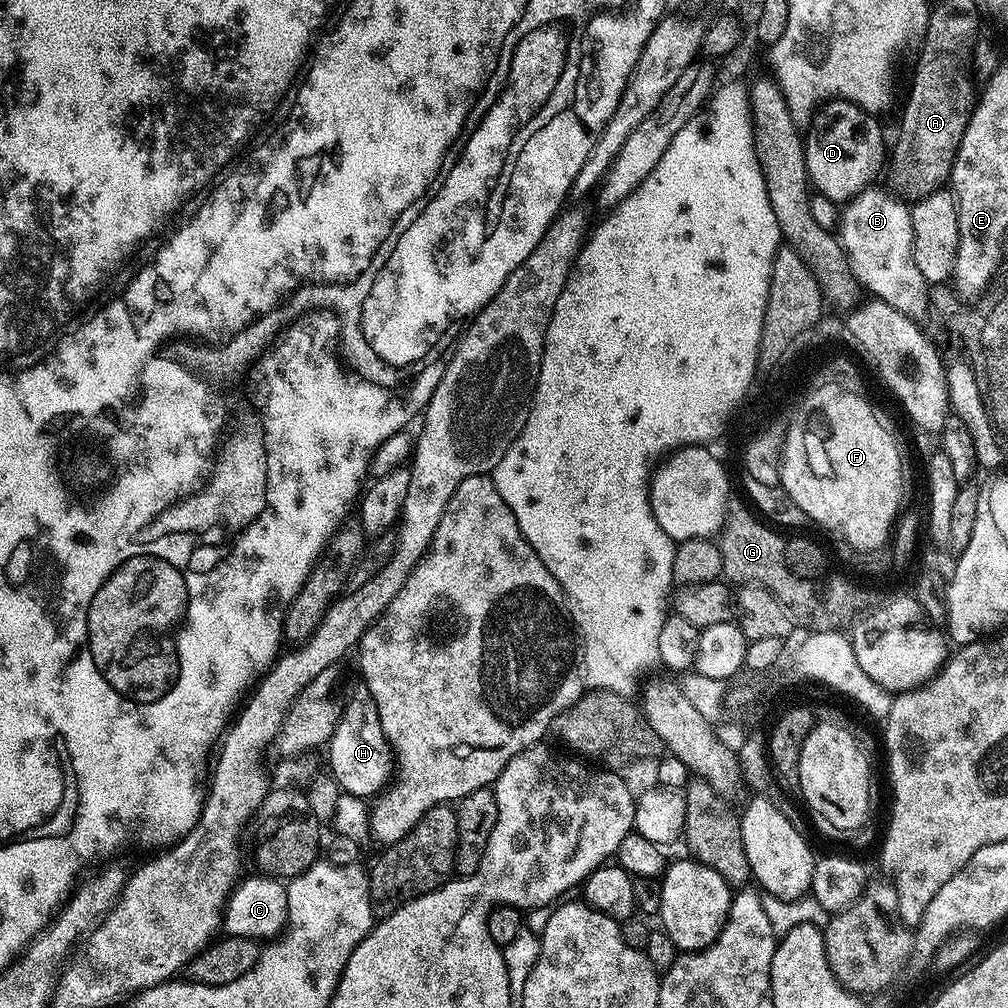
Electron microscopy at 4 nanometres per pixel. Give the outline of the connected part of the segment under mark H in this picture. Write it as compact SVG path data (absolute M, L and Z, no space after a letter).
M357 683L352 697L342 704L340 721L331 740L326 745L330 775L340 783L347 795L361 798L375 797L389 783L394 772L392 747L384 736L380 719L376 713L376 703L364 683Z

